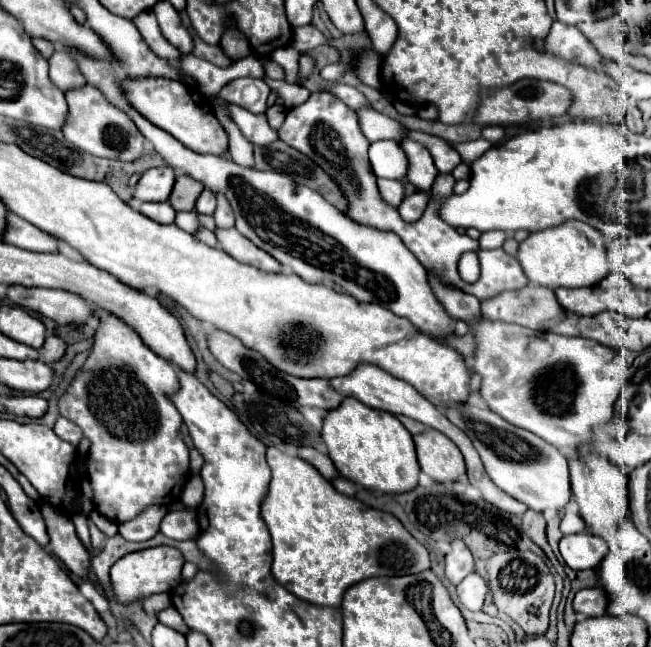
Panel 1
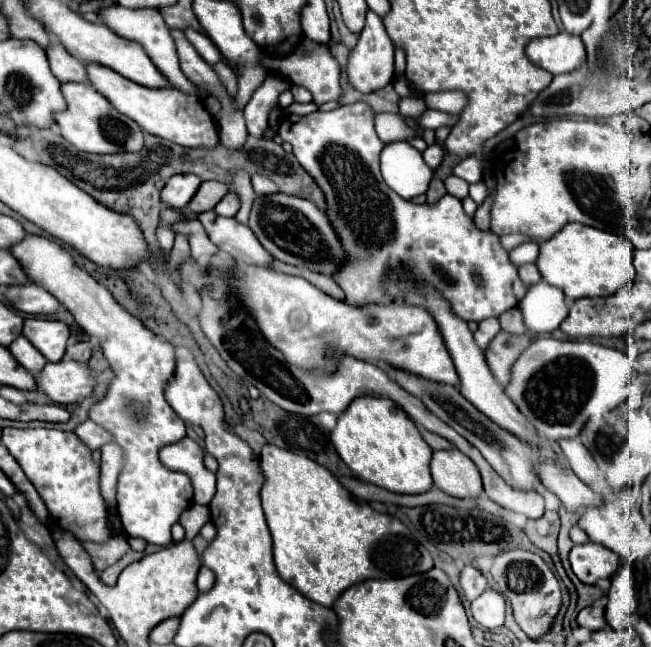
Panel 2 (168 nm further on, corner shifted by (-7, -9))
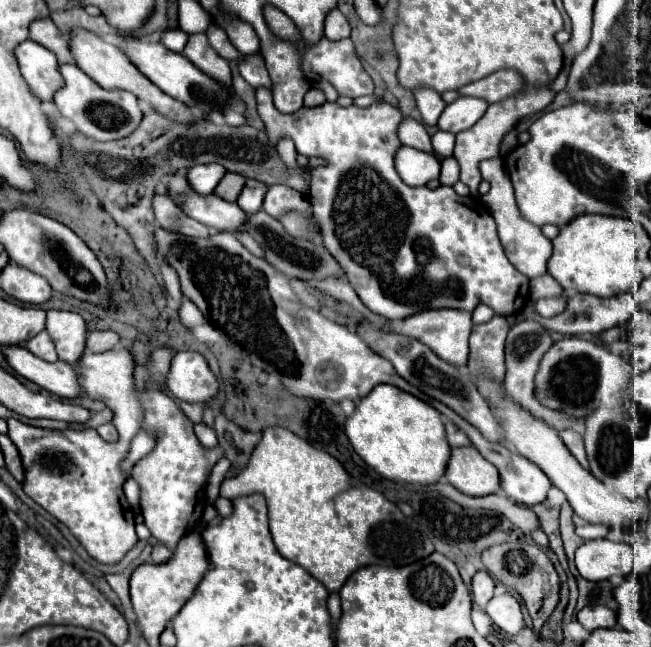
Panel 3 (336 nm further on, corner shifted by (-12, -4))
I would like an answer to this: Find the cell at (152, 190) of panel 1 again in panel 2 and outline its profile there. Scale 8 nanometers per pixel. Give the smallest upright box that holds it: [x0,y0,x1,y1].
[161,175,203,209]

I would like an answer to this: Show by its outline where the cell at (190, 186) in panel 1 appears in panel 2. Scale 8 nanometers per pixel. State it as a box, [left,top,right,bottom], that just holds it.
[187,181,229,213]

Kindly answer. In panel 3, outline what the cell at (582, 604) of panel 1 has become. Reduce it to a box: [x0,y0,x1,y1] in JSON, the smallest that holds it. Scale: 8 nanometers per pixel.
[578,604,616,630]

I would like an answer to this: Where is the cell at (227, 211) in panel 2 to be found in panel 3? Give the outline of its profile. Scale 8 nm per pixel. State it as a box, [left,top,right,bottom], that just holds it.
[236,180,266,214]

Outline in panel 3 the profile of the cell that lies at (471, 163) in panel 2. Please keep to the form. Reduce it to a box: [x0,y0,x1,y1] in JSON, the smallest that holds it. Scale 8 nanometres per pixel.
[478,158,552,278]

